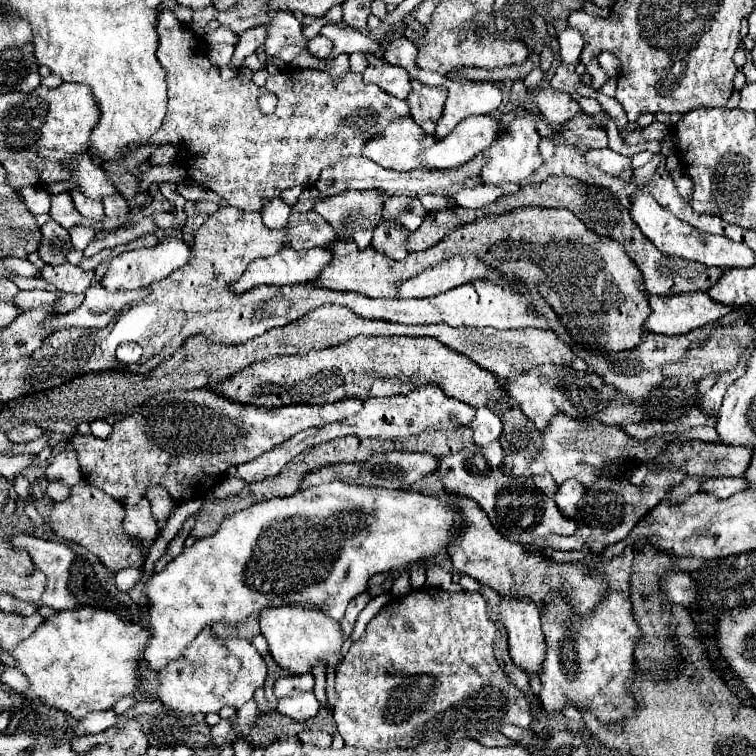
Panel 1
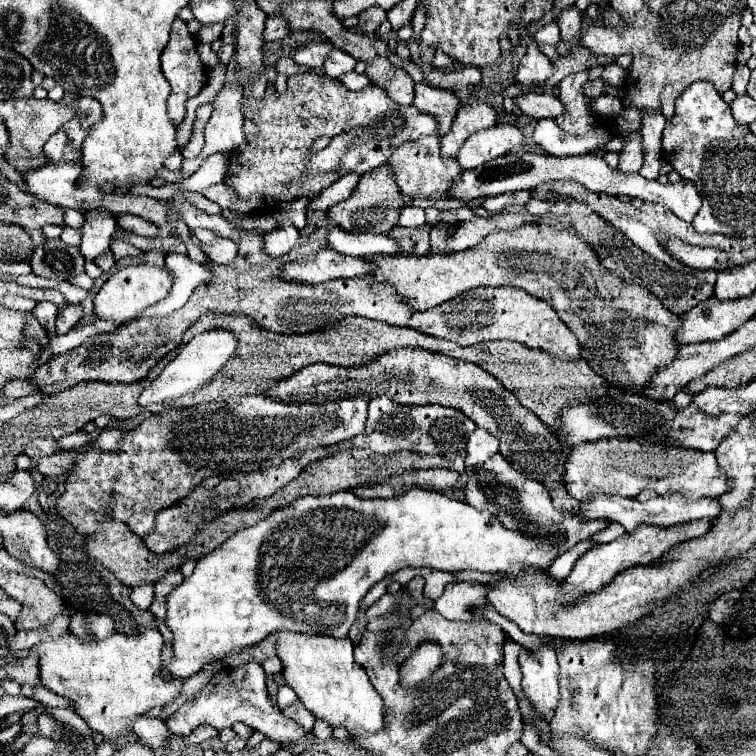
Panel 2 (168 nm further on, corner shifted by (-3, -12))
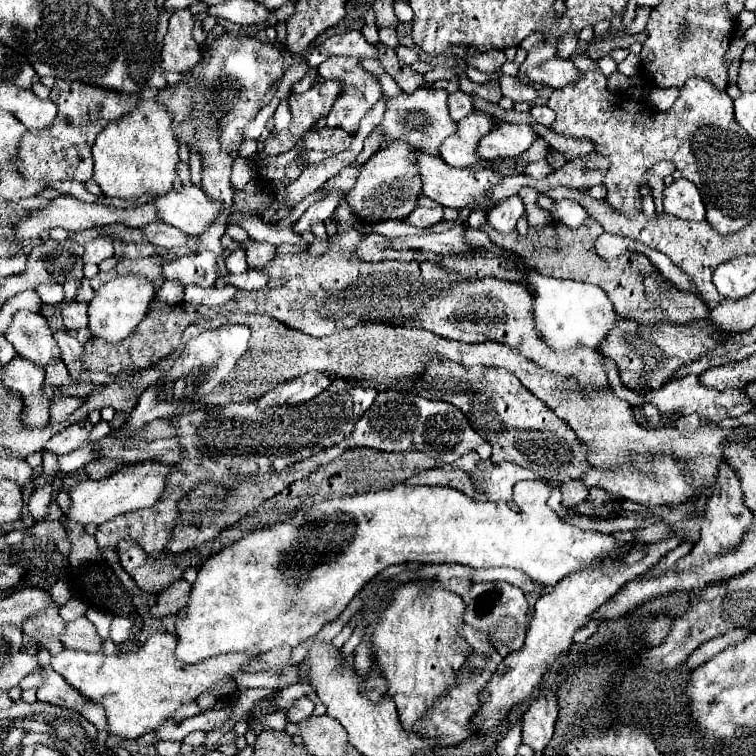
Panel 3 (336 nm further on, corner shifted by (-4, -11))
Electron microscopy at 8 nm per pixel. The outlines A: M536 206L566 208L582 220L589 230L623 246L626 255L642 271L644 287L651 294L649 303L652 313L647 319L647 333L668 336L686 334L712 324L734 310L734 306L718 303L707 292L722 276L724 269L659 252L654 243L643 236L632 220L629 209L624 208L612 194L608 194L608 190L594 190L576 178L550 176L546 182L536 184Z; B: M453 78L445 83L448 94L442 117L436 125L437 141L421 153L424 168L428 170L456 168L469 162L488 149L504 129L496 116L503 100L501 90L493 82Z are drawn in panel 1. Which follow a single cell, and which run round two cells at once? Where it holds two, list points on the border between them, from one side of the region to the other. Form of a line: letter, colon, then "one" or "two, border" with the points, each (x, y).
A: two, border (706, 292), (696, 290), (680, 294), (651, 295)
B: two, border (495, 115), (488, 113), (469, 115), (462, 119), (446, 135), (437, 139)

